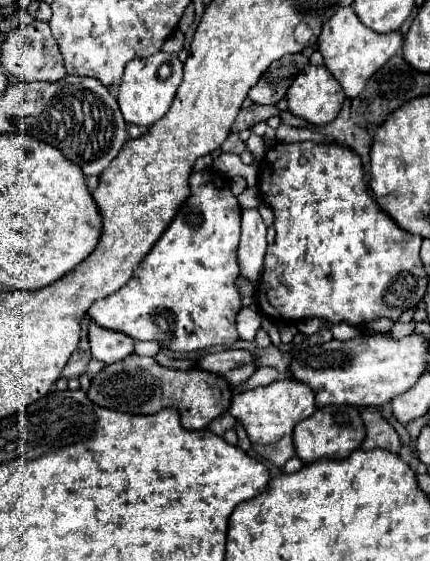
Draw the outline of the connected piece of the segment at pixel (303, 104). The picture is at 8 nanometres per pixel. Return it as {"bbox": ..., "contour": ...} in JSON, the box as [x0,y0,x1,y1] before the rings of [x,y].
{"bbox":[286,65,346,125],"contour":[[[306,65],[286,91],[288,111],[312,125],[336,119],[346,95],[324,65]]]}

